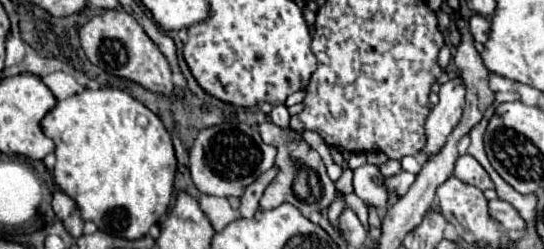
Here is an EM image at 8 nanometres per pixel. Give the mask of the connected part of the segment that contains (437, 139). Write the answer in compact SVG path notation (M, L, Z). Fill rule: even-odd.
M460 78L450 80L442 84L438 96L440 96L440 102L430 110L424 124L424 130L426 130L424 154L426 156L434 156L444 146L454 126L460 122L462 110L464 110L464 84L460 82Z

